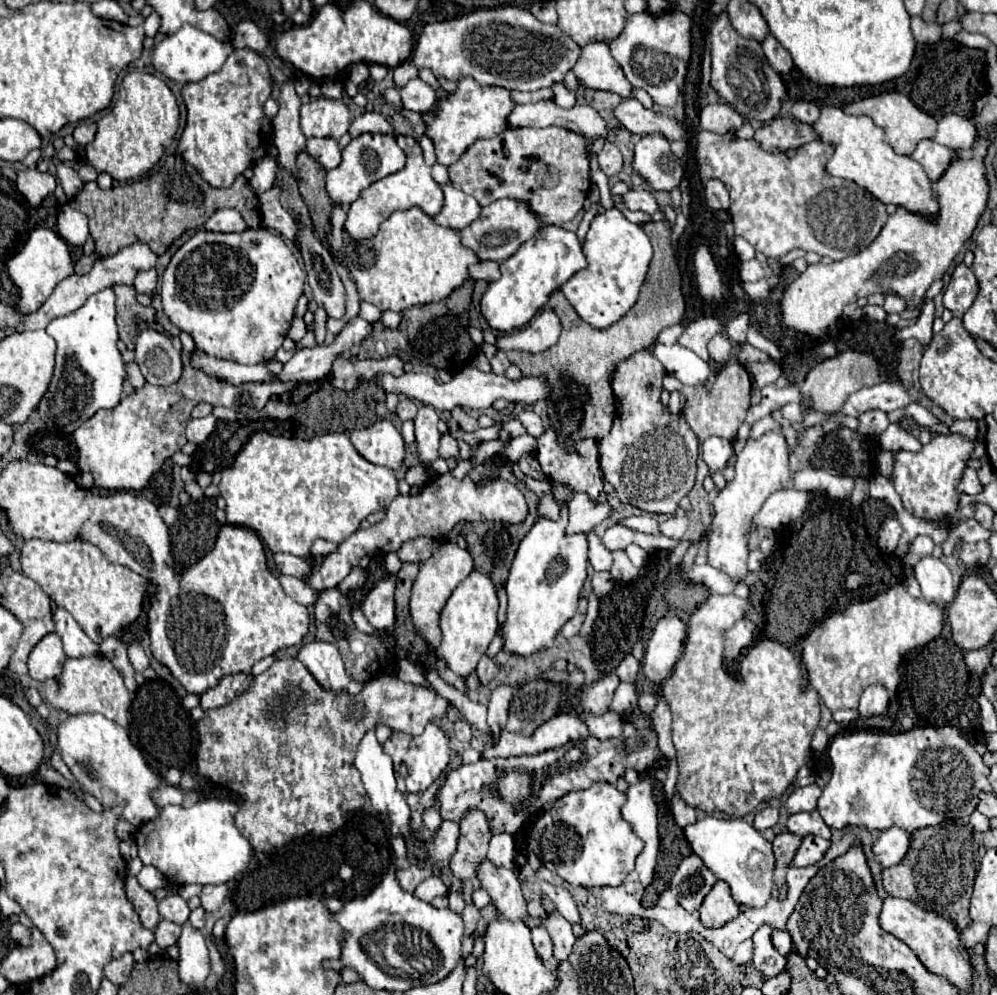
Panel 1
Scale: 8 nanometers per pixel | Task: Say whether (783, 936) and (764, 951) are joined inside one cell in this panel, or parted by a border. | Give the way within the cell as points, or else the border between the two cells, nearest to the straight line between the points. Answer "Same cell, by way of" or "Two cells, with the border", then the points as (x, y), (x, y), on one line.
Two cells, with the border (774, 930), (771, 933), (771, 943), (773, 943), (773, 947), (783, 957), (786, 957)

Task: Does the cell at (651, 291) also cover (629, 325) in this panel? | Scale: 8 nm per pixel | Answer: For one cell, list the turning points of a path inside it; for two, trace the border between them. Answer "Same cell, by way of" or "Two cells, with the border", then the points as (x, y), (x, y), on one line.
Same cell, by way of (648, 314)

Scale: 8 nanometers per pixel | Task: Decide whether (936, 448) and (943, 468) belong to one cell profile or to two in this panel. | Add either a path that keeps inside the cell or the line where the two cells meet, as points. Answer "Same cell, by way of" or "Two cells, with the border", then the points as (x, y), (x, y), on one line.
Same cell, by way of (945, 457)

